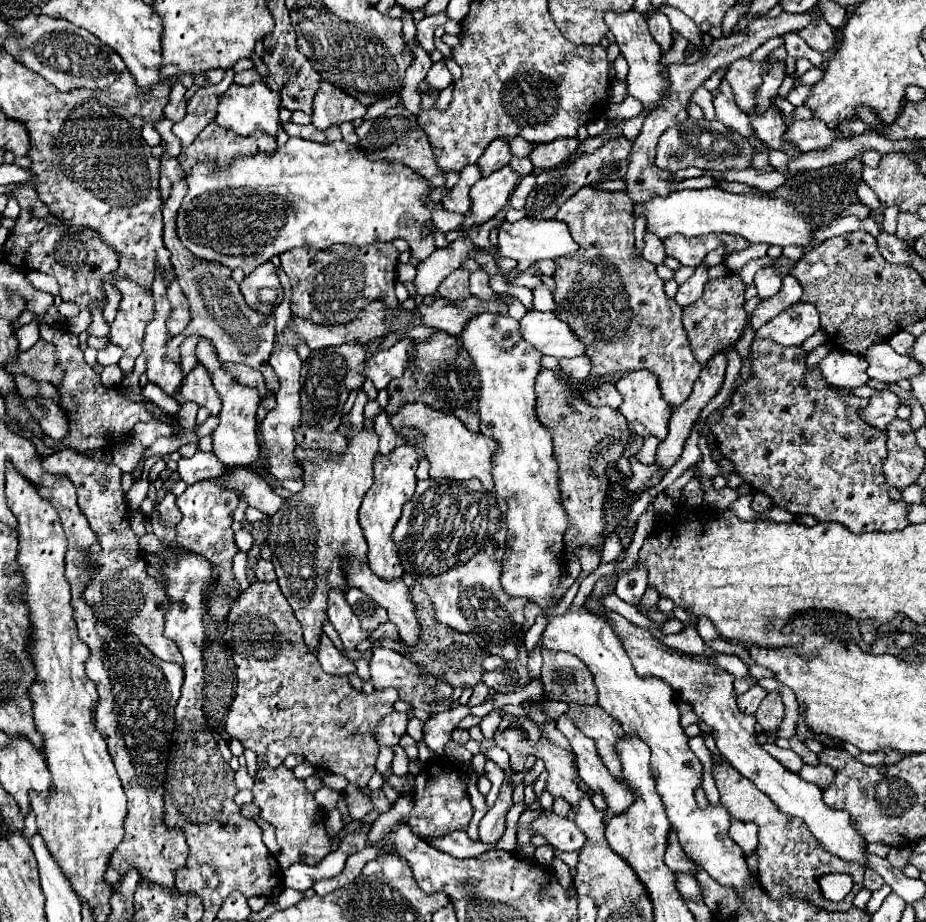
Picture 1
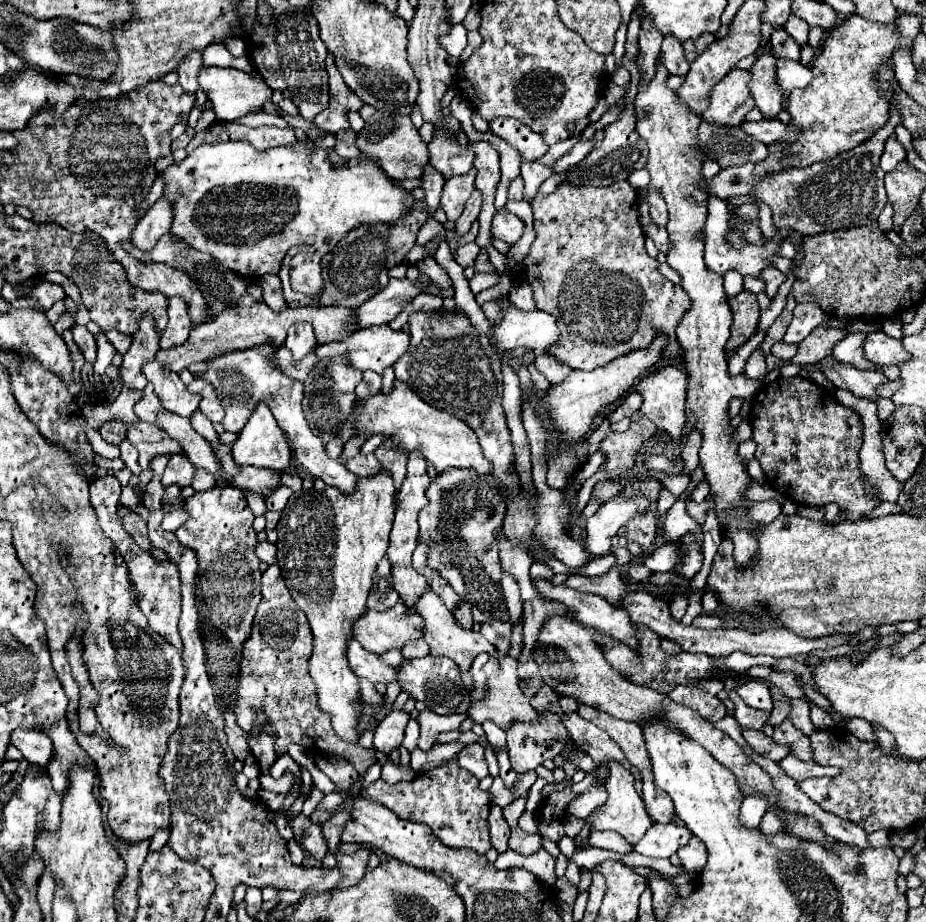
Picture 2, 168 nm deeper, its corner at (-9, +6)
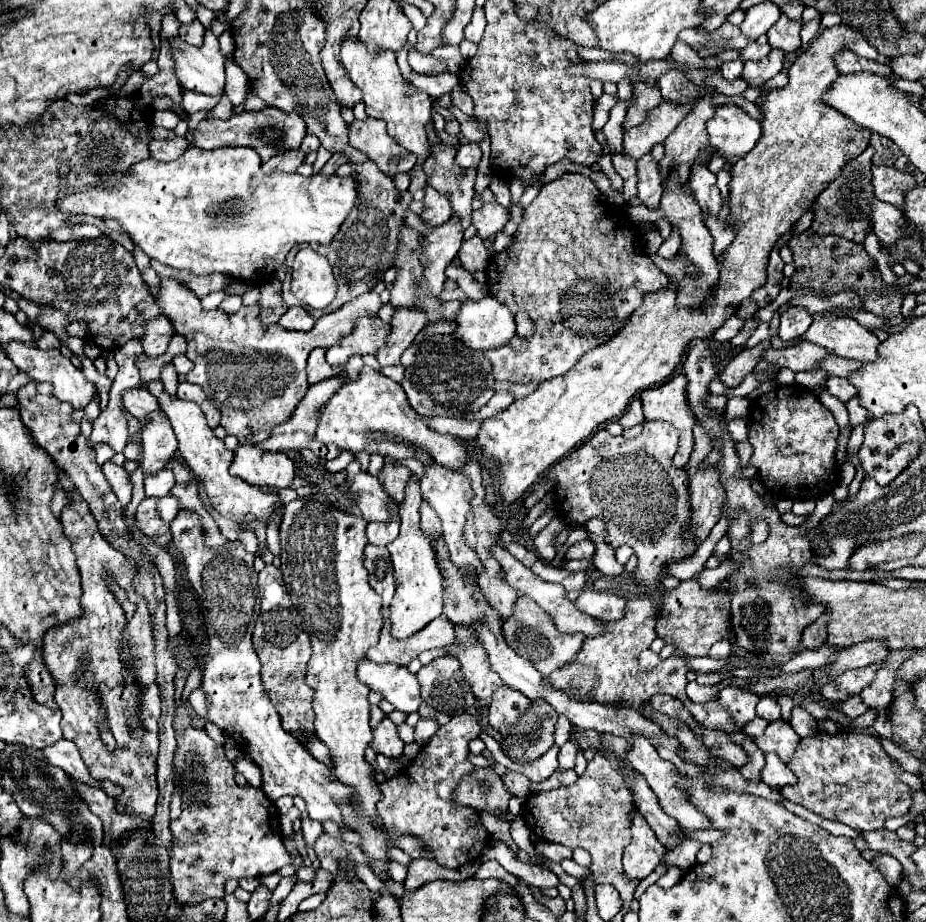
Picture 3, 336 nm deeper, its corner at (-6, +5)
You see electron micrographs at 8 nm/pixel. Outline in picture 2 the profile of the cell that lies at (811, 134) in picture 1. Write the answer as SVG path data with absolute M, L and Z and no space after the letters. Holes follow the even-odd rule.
M762 119L762 121L756 121L756 123L744 121L744 123L740 123L740 129L744 133L748 133L750 137L754 137L756 141L766 143L766 145L770 145L770 143L774 143L778 139L794 141L798 137L798 131L794 127L790 129L788 125L780 123L778 119Z

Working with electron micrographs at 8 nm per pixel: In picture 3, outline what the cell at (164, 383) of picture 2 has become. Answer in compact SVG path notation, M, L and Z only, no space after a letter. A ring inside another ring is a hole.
M151 380L147 384L147 390L159 400L161 410L167 414L167 418L169 418L173 430L175 430L175 436L179 440L179 452L181 452L183 460L189 464L189 468L197 476L203 478L205 490L207 490L207 496L209 496L209 500L213 504L213 508L217 508L225 518L229 518L233 522L243 522L243 516L247 512L251 512L251 514L255 514L255 518L267 522L267 518L271 516L273 508L281 506L279 498L271 496L271 494L265 494L257 486L249 486L245 480L229 474L233 452L227 450L223 440L219 440L213 434L213 430L209 428L207 420L205 420L205 414L201 412L201 408L197 404L193 404L193 402L187 402L187 400L181 400L177 396L167 394L167 390L165 390L161 380Z

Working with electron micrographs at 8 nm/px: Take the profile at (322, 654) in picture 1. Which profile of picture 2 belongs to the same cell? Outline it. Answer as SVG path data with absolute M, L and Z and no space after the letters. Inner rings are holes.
M356 639L348 641L348 661L352 671L362 677L368 679L370 683L392 683L396 681L396 673L398 667L388 665L380 655L376 653L368 653Z

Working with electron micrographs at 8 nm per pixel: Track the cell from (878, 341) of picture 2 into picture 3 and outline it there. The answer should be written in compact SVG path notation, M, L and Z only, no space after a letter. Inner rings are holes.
M817 312L813 314L813 324L803 334L803 338L827 350L837 350L835 354L843 358L859 362L879 360L877 336L853 318L839 318L829 312Z

